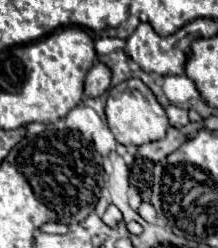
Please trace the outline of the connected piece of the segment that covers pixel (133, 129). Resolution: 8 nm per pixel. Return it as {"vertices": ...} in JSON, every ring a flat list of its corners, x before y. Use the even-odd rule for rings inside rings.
{"vertices":[[127,80,127,82,121,82,113,88,109,88,105,114,107,114,109,130,113,132,115,140,123,146,141,146,151,140,159,140,159,136,165,136,165,132,169,128,165,110,155,100,151,90,147,86,143,86,139,80]]}

